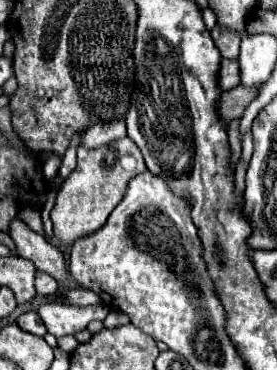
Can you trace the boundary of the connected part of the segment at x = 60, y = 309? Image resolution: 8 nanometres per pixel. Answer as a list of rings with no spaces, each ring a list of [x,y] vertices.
[[[42,304],[38,314],[48,328],[50,334],[56,338],[66,336],[66,334],[76,334],[78,330],[84,330],[90,320],[104,321],[109,313],[109,308],[103,304],[84,306],[68,306],[68,304]]]

